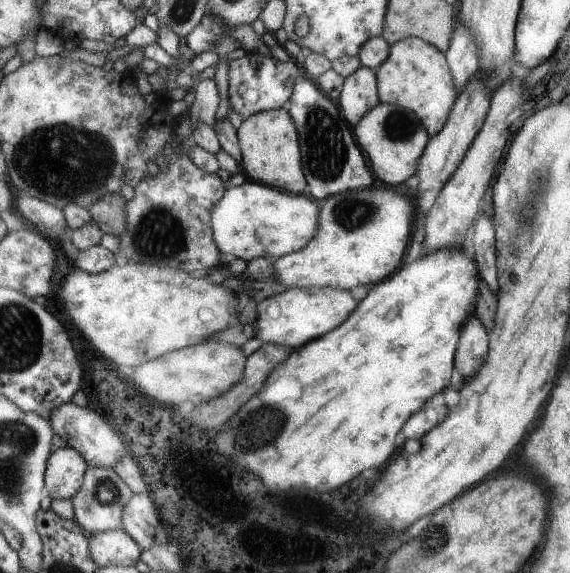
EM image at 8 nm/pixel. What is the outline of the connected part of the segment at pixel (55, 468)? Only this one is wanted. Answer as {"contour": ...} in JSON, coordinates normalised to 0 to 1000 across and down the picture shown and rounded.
{"contour":[[[121,777],[93,785],[81,820],[89,871],[126,873],[139,860],[156,813],[142,789]]]}

